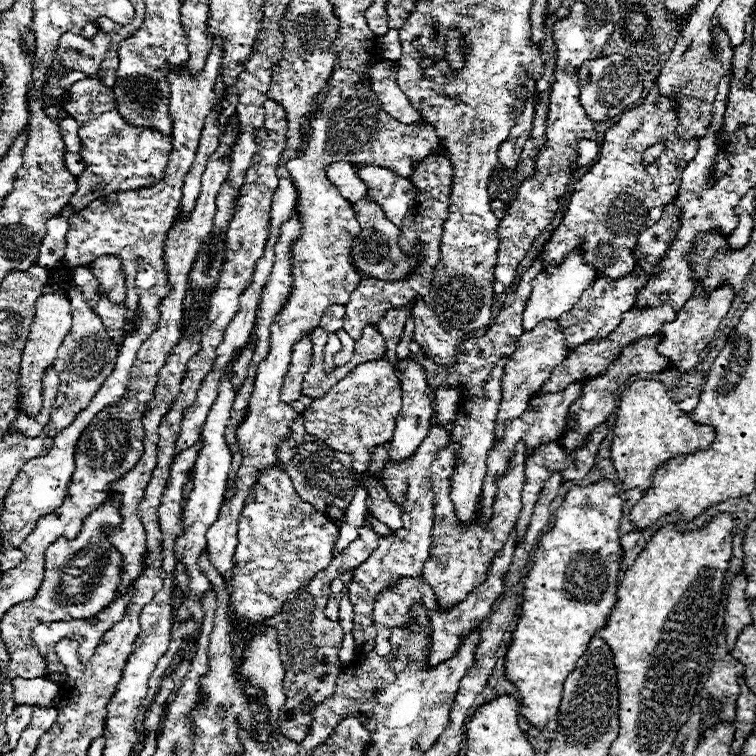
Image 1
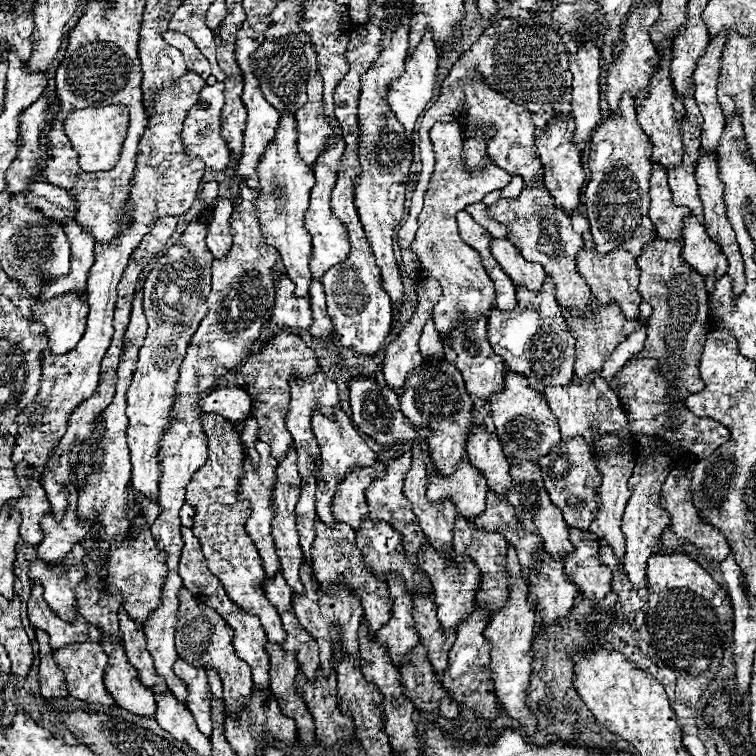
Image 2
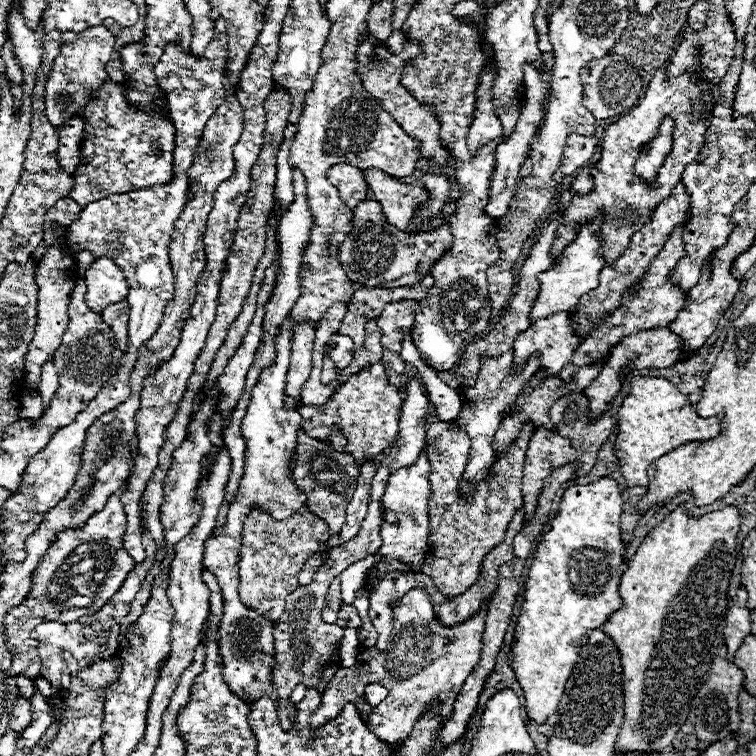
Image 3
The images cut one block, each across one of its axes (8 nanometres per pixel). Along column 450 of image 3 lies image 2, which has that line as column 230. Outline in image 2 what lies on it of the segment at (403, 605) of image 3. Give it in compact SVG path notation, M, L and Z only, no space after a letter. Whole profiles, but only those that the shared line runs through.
M186 588L178 592L178 630L176 630L176 650L188 664L202 664L204 668L216 668L222 678L224 702L232 716L236 716L240 704L252 694L252 672L244 660L236 656L234 650L234 630L226 624L218 612L202 602L198 602Z

